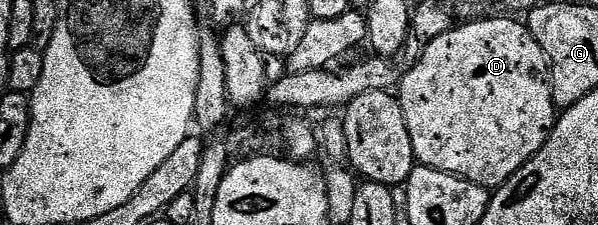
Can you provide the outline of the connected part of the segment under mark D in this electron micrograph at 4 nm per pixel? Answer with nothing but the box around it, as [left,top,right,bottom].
[399,16,555,188]

